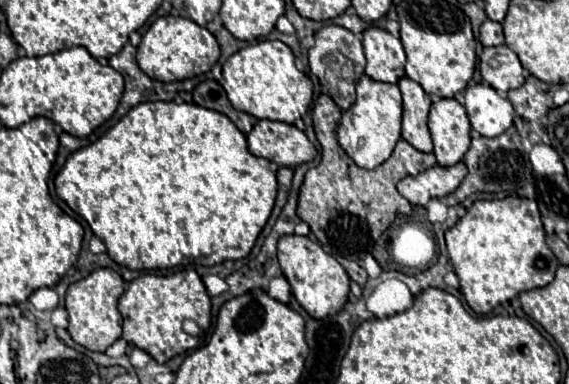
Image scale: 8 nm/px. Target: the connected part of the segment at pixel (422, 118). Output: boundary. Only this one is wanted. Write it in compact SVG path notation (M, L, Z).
M401 78L397 86L403 94L403 140L407 140L415 150L433 152L433 142L427 128L431 98L409 78Z

